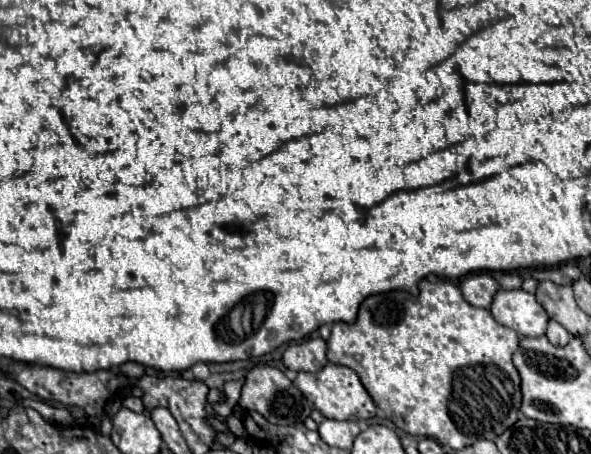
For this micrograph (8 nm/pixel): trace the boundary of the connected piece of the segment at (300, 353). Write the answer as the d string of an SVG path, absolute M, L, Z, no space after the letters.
M310 338L300 344L290 344L284 350L282 362L290 370L304 370L304 372L318 372L320 366L328 364L326 360L326 342L322 338Z

